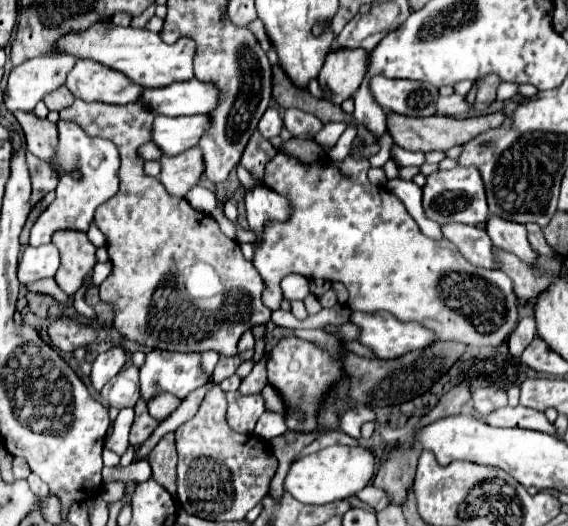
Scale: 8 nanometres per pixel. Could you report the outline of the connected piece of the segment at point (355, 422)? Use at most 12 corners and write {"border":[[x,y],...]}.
{"border":[[369,407],[349,409],[341,419],[340,429],[360,440],[361,425],[373,421]]}

